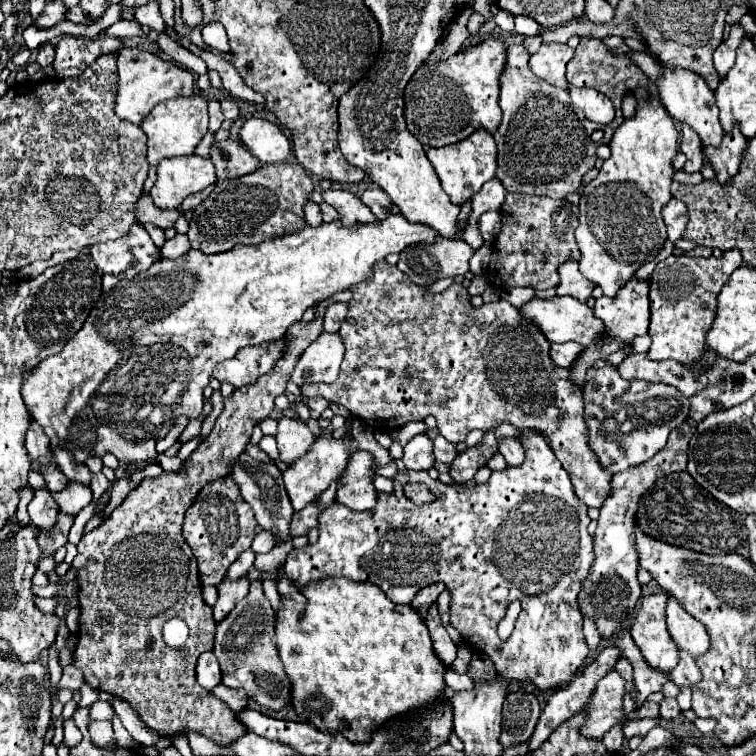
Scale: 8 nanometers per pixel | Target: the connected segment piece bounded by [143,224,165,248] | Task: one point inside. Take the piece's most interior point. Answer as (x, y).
(155, 232)

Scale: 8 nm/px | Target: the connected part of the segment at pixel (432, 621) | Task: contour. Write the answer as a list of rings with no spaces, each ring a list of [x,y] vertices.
[[[433,604],[425,616],[425,624],[429,628],[429,634],[431,634],[431,640],[433,640],[433,650],[435,650],[435,656],[445,664],[445,666],[451,666],[453,660],[455,660],[455,654],[457,654],[457,646],[455,642],[447,636],[441,620],[439,620],[439,612],[437,612],[437,606]]]

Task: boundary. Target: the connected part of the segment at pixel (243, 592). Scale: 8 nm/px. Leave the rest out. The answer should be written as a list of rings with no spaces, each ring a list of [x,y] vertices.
[[[241,576],[239,580],[223,580],[217,588],[219,588],[219,598],[213,606],[213,616],[215,622],[221,622],[235,608],[235,604],[247,596],[249,578]]]

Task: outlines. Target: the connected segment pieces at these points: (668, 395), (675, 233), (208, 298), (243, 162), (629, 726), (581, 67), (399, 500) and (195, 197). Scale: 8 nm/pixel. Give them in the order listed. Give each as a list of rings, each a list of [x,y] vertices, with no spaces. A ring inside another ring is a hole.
[[[615,366],[597,370],[595,378],[583,386],[583,400],[589,432],[587,442],[591,442],[591,450],[595,450],[601,466],[611,474],[653,458],[665,446],[669,432],[687,420],[691,408],[691,402],[673,386],[625,380]]]
[[[671,198],[671,202],[667,202],[667,206],[663,206],[663,222],[667,226],[667,238],[671,242],[677,242],[685,232],[687,206],[681,200]]]
[[[389,214],[385,220],[379,220],[379,222],[373,222],[373,224],[357,224],[357,226],[349,226],[349,228],[343,226],[341,220],[335,220],[331,224],[321,222],[319,226],[307,224],[303,230],[299,230],[291,236],[279,236],[279,238],[273,238],[273,240],[265,240],[263,244],[257,244],[257,246],[235,246],[229,252],[219,252],[219,254],[203,254],[199,250],[189,250],[185,256],[179,256],[175,260],[159,258],[149,270],[135,274],[135,278],[119,280],[109,292],[105,292],[103,298],[99,298],[95,310],[91,310],[91,314],[87,316],[87,322],[83,324],[83,328],[71,340],[67,340],[63,350],[59,354],[53,354],[51,358],[45,358],[45,362],[39,362],[39,366],[35,366],[35,370],[31,370],[31,374],[27,374],[27,378],[23,380],[25,406],[31,414],[31,418],[35,418],[43,426],[51,446],[65,446],[75,456],[77,462],[85,462],[85,458],[89,458],[89,456],[105,456],[107,452],[111,452],[123,464],[129,464],[129,462],[137,464],[139,462],[143,466],[157,456],[155,442],[165,438],[165,434],[173,428],[177,416],[185,414],[185,416],[189,416],[189,420],[193,420],[201,414],[201,410],[203,410],[203,390],[209,386],[209,378],[211,378],[215,364],[219,364],[227,358],[233,358],[241,348],[245,348],[249,344],[259,346],[263,342],[283,338],[287,328],[291,324],[299,322],[307,308],[327,300],[331,294],[335,294],[339,290],[349,290],[351,286],[363,282],[371,274],[373,264],[377,260],[383,260],[387,254],[401,252],[407,246],[419,244],[419,242],[433,244],[435,240],[437,240],[437,234],[429,226],[419,226],[419,224],[407,222],[407,218],[403,218],[401,214]]]
[[[235,140],[213,142],[211,156],[215,164],[215,174],[221,180],[241,178],[261,166],[261,162],[253,154],[249,154],[239,140],[237,142]]]
[[[660,717],[650,719],[633,719],[623,726],[623,737],[629,741],[635,735],[645,736],[649,730],[658,725]]]
[[[581,38],[581,44],[575,48],[575,56],[567,68],[567,80],[573,86],[595,86],[595,90],[603,92],[609,100],[613,100],[617,116],[609,126],[619,126],[625,120],[621,114],[621,98],[625,96],[625,92],[635,90],[637,86],[647,86],[647,76],[627,56],[613,56],[603,40],[595,38]]]
[[[523,432],[519,440],[525,448],[525,462],[521,466],[491,474],[487,484],[473,488],[461,486],[461,496],[459,486],[445,486],[439,480],[431,480],[427,472],[405,470],[395,474],[395,490],[391,494],[379,492],[379,502],[371,510],[351,512],[339,504],[327,506],[319,516],[319,540],[301,550],[293,548],[283,566],[285,574],[301,584],[331,576],[371,582],[399,604],[409,604],[421,588],[433,582],[443,582],[451,594],[451,626],[459,630],[467,644],[473,644],[473,650],[493,660],[497,674],[517,682],[527,678],[543,692],[569,684],[577,674],[577,666],[583,666],[589,654],[581,630],[583,614],[577,604],[581,584],[587,580],[589,568],[595,560],[593,538],[587,532],[587,524],[591,522],[587,516],[589,508],[575,496],[569,474],[563,470],[541,434]],[[407,482],[427,484],[437,500],[413,506],[403,494]],[[513,600],[521,602],[521,614],[511,638],[501,640],[497,624],[505,618]]]
[[[209,186],[207,190],[203,190],[203,192],[199,192],[199,194],[191,194],[191,196],[187,196],[185,200],[183,200],[183,210],[189,210],[189,208],[195,208],[195,206],[199,206],[209,194],[213,192],[213,186]]]

